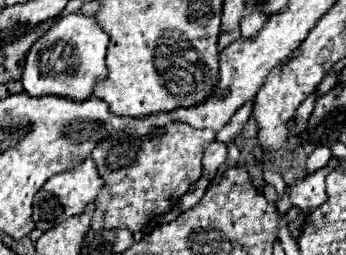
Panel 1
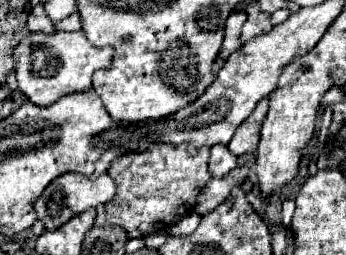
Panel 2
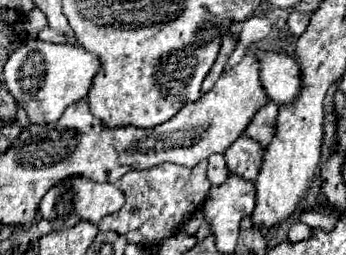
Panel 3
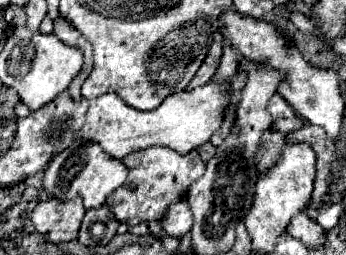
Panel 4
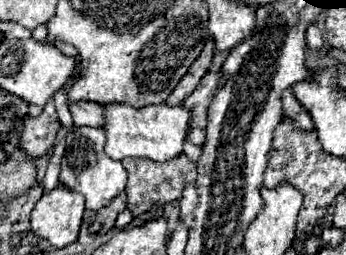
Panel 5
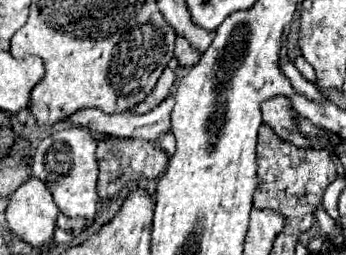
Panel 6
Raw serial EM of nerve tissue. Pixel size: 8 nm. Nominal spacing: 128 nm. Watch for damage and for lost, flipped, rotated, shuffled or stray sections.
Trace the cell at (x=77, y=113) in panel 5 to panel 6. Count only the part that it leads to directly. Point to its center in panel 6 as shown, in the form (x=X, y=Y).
(x=152, y=127)

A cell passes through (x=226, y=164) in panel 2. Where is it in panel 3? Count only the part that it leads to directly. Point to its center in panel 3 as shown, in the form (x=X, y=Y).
(x=218, y=174)

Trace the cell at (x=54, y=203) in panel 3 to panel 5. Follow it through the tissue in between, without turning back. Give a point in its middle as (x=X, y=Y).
(x=86, y=168)

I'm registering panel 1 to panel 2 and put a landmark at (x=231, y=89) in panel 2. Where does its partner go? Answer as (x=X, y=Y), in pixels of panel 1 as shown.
(x=224, y=76)

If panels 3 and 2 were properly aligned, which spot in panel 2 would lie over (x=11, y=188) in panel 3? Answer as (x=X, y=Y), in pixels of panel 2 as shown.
(x=8, y=171)

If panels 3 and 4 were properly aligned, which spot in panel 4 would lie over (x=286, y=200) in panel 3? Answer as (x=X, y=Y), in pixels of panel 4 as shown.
(x=282, y=191)

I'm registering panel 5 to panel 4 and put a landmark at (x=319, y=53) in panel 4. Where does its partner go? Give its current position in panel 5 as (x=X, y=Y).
(x=321, y=53)

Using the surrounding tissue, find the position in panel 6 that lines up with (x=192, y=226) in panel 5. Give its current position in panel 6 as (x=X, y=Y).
(x=166, y=232)

